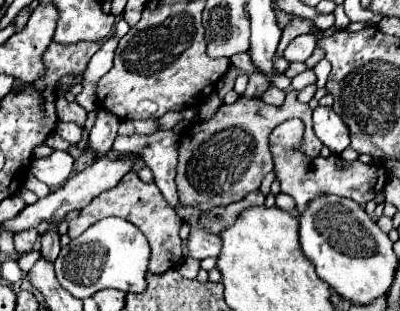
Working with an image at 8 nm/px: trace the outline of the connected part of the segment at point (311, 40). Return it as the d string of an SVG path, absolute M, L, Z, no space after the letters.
M333 26L328 30L321 31L318 36L314 35L298 35L288 47L286 47L286 51L284 51L284 57L290 61L290 63L296 63L296 61L300 61L300 63L304 63L310 55L312 55L312 51L314 51L314 47L316 47L316 43L318 37L322 35L332 35L336 32L337 29Z

